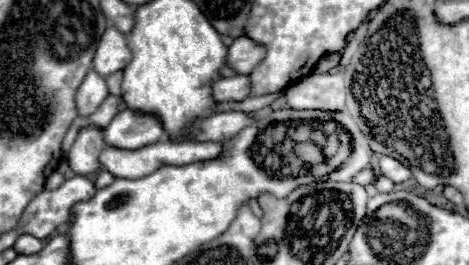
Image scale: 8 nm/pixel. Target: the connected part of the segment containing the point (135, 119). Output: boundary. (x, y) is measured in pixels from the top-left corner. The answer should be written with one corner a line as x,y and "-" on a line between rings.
122,110
110,126
104,128
104,142
116,148
142,148
162,140
166,134
160,118
156,114
144,114
136,110

